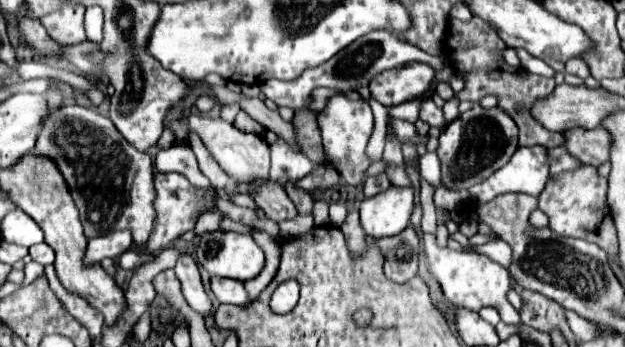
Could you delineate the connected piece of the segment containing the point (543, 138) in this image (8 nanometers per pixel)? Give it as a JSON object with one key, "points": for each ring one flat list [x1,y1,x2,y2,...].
{"points":[[472,17,472,23,464,27,464,23,452,23,448,25,448,37,446,37,446,57,456,59,456,71,460,71,466,79,466,87,458,93,458,97,464,97,464,101,480,101,486,95,498,97,498,107,502,107,518,125,520,129,520,147,532,147,542,145,546,149,564,145,566,137,564,133,548,131,544,125,540,125,532,117,532,107,536,101,546,99,554,91,554,79,532,75,522,67,510,67,506,65,496,51,504,49,506,45,500,43,500,37,492,33,492,27,486,27,486,23,480,23,480,19]]}

